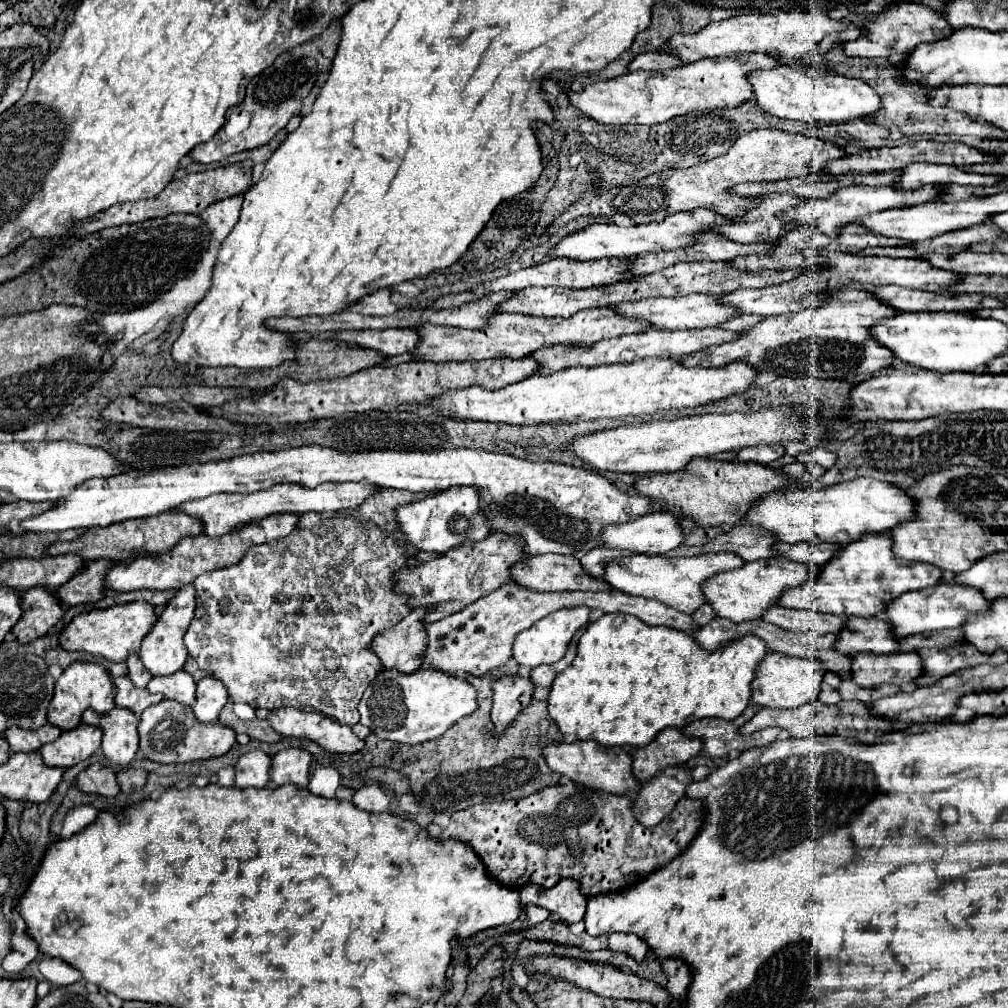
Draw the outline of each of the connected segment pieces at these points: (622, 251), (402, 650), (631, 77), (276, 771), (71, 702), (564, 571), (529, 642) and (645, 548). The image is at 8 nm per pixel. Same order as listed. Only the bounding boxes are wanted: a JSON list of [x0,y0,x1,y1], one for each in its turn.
[[549,209,729,261],[371,609,427,673],[565,53,779,125],[269,749,311,787],[47,661,115,729],[509,555,611,591],[513,607,591,669],[599,511,681,555]]

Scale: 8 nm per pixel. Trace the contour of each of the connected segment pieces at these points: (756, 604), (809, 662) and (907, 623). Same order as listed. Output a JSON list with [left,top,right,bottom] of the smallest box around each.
[[703,557,819,621],[751,651,827,709],[885,585,989,637]]

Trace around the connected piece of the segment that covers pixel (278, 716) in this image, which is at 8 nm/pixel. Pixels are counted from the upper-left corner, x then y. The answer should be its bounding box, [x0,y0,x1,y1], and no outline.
[269,709,365,753]

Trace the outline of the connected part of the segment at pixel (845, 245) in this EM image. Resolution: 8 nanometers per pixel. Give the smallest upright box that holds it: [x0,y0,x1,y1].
[837,224,909,253]

